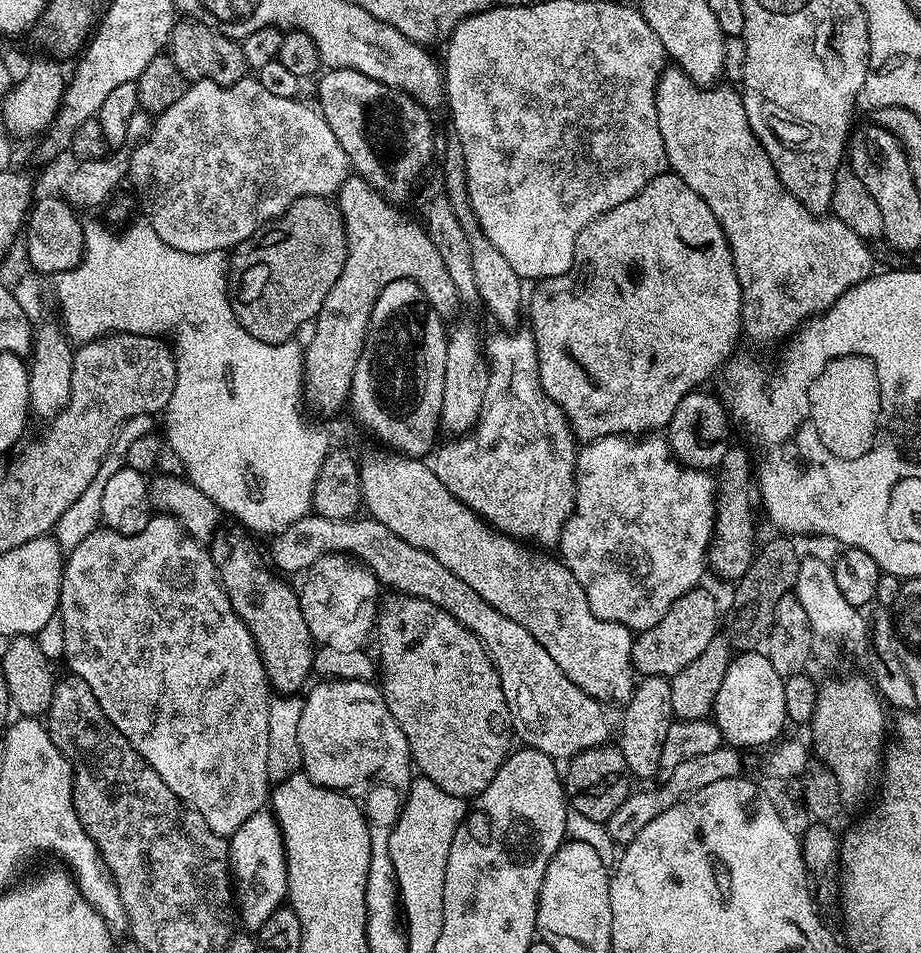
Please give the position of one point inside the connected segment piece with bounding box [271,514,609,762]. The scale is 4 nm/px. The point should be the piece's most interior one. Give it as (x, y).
(549, 714)

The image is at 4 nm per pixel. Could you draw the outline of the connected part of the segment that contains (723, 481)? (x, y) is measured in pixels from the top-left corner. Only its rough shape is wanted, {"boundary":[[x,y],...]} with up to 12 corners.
{"boundary":[[731,443],[720,463],[707,565],[739,581],[758,550],[752,465]]}

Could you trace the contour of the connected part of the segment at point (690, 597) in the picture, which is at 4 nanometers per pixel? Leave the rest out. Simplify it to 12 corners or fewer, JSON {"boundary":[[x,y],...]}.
{"boundary":[[697,586],[632,642],[641,677],[678,675],[717,639]]}

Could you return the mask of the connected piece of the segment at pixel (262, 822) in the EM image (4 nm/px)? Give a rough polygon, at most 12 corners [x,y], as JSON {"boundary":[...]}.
{"boundary":[[271,811],[228,840],[238,920],[259,930],[288,899]]}

